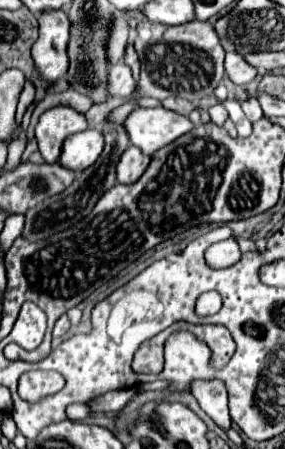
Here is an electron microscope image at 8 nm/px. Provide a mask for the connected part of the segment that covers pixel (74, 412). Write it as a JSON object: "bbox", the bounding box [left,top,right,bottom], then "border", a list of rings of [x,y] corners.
{"bbox":[66,404,90,422],"border":[[[70,404],[70,406],[66,408],[66,414],[68,414],[70,420],[80,422],[80,420],[84,420],[84,418],[90,416],[90,406],[88,406],[88,404]]]}

